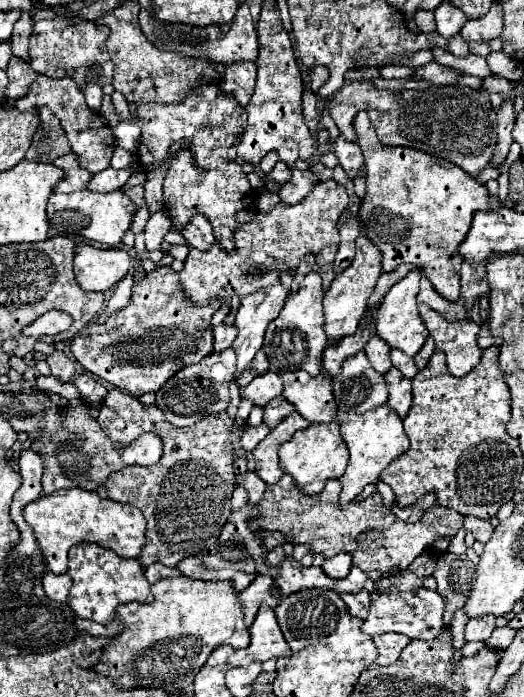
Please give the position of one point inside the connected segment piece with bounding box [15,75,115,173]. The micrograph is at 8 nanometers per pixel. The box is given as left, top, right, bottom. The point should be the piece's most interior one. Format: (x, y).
(94, 144)

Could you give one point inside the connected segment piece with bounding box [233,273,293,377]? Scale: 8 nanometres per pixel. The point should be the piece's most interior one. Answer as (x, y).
(258, 310)

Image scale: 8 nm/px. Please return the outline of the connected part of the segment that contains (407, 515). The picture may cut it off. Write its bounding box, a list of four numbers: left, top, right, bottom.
[393,493,436,523]

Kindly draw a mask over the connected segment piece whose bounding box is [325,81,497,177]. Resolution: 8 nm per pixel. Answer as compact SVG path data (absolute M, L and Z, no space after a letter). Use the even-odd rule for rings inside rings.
M371 81L345 83L341 91L327 99L325 111L337 123L341 135L347 141L355 141L353 117L359 111L367 111L369 119L379 133L379 141L395 147L413 147L445 161L455 163L465 173L475 177L483 167L489 165L497 143L497 121L495 111L489 103L489 95L459 85L431 85L425 91L379 91Z

